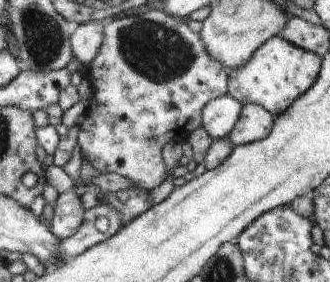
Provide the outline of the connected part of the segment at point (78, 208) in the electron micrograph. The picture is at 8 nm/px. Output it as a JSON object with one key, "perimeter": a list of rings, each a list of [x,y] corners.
{"perimeter":[[[74,187],[70,191],[62,192],[56,199],[50,220],[50,230],[59,240],[70,238],[82,225],[85,217],[86,210]]]}

